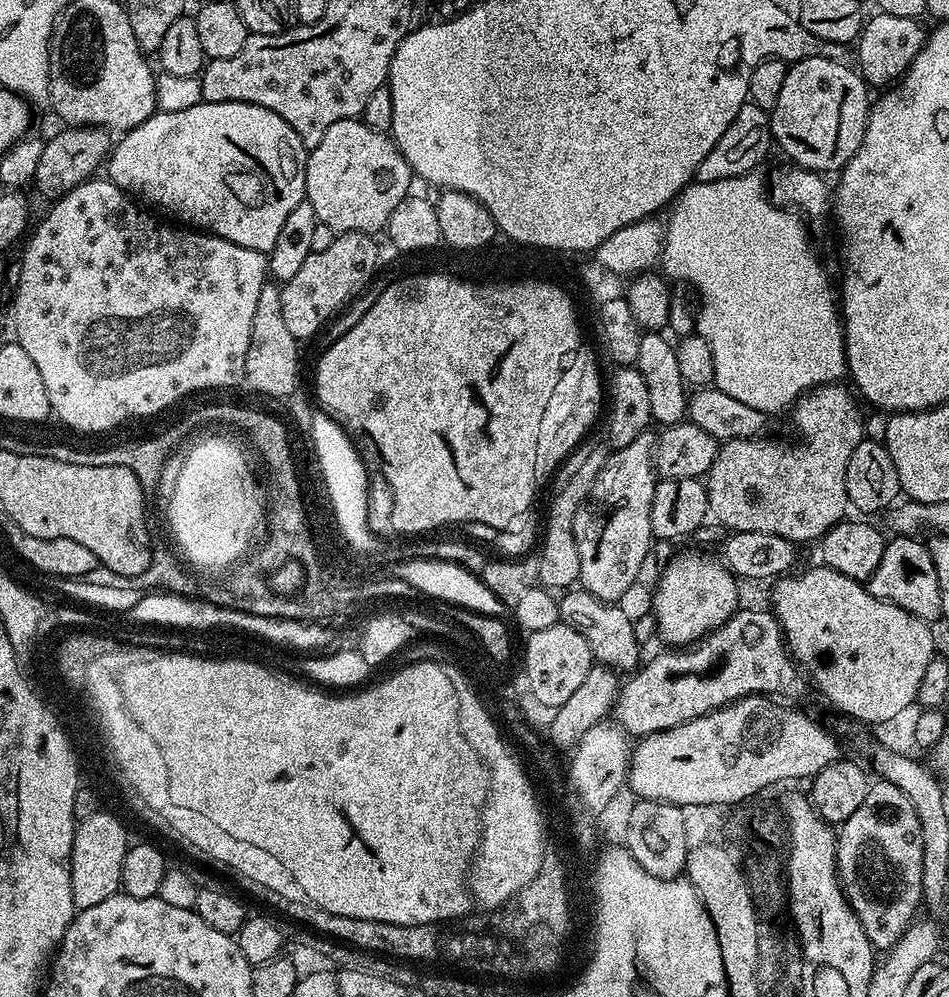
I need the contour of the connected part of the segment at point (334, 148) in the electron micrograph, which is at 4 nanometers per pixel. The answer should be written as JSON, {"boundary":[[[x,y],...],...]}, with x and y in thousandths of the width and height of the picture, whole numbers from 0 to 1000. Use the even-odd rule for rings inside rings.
{"boundary":[[[383,119],[352,122],[348,130],[323,153],[321,166],[321,198],[331,207],[338,226],[351,229],[351,234],[404,234],[411,215],[419,208],[436,182],[434,168],[419,150],[417,141],[408,132],[386,126]]]}

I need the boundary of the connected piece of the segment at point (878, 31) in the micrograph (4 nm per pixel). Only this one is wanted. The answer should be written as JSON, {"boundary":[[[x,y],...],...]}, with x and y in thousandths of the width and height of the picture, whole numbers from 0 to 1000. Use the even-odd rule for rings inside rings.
{"boundary":[[[924,11],[922,15],[916,15],[906,29],[900,44],[900,60],[902,56],[901,63],[910,81],[920,89],[932,90],[943,85],[956,72],[963,58],[967,58],[976,39],[976,28],[969,25],[970,21],[964,16],[946,18],[946,14],[928,11]]]}

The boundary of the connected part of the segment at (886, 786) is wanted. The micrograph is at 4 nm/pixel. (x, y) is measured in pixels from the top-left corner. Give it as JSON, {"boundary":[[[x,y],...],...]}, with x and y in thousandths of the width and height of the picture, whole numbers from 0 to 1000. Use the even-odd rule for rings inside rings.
{"boundary":[[[927,782],[920,785],[916,789],[913,800],[908,800],[908,808],[904,808],[904,812],[900,812],[900,816],[896,816],[896,820],[884,827],[883,838],[881,840],[881,875],[885,879],[885,885],[889,892],[889,897],[894,901],[894,908],[900,913],[900,917],[904,921],[904,925],[908,927],[908,933],[913,937],[913,941],[919,946],[920,952],[936,953],[946,946],[950,941],[953,934],[957,928],[961,926],[966,918],[965,910],[968,912],[972,907],[972,861],[974,860],[974,835],[969,831],[969,821],[963,812],[963,808],[959,804],[959,800],[955,800],[955,796],[950,792],[946,792],[946,788],[942,788],[938,784]]]}

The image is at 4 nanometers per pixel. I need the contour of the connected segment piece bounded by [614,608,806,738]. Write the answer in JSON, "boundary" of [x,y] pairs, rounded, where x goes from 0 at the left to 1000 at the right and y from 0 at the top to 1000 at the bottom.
{"boundary":[[[795,611],[777,612],[759,630],[746,635],[741,642],[715,652],[700,652],[683,667],[670,670],[656,683],[653,697],[649,700],[647,722],[666,740],[678,740],[690,734],[701,734],[719,724],[740,720],[761,708],[771,706],[787,698],[812,698],[835,700],[847,694],[848,679],[838,662],[835,661],[830,647],[826,645],[826,634],[822,631],[812,613],[796,614]]]}

